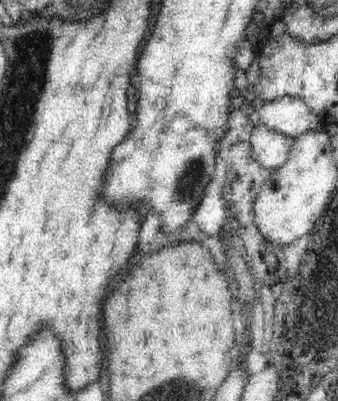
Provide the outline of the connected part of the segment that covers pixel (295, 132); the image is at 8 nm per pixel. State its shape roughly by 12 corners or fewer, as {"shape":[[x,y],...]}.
{"shape":[[302,97],[263,103],[254,125],[294,139],[310,130]]}

